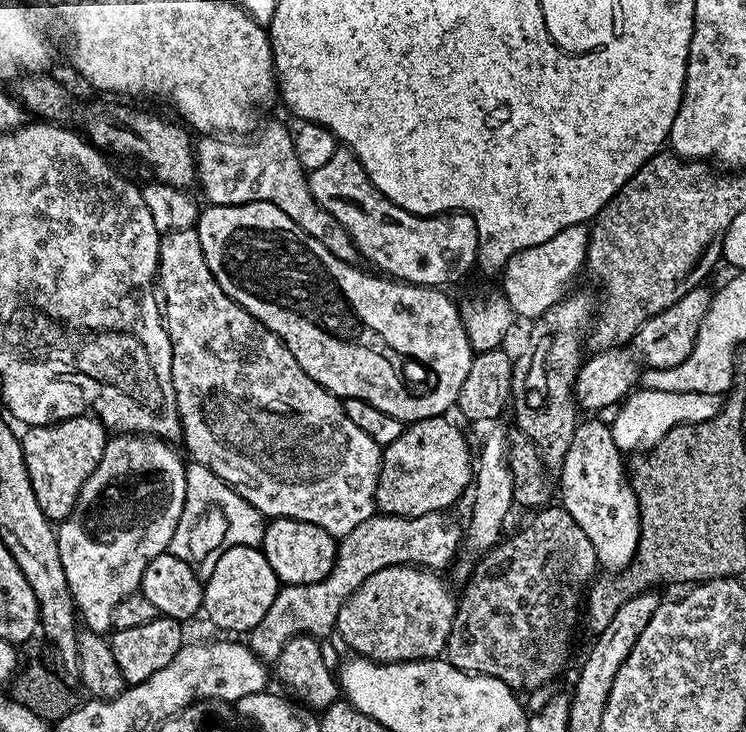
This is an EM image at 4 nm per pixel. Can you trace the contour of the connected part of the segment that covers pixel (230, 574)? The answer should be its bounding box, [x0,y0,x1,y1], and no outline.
[202,544,280,634]

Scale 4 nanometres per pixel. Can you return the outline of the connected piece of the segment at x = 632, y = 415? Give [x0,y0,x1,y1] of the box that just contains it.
[610,388,725,453]

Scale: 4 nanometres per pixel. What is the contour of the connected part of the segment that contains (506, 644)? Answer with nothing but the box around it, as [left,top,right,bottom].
[446,506,598,694]

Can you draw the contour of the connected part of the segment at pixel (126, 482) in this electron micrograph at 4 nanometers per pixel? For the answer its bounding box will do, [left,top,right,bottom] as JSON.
[56,434,186,634]

